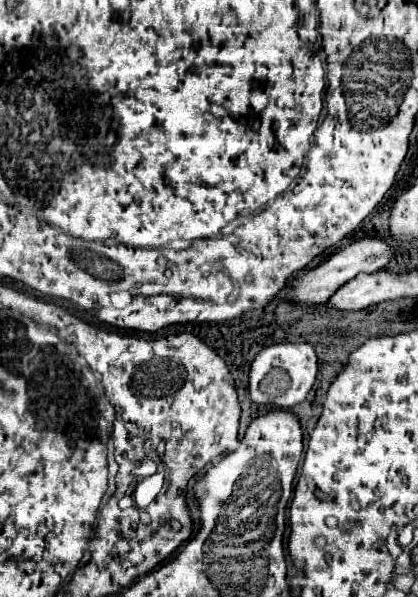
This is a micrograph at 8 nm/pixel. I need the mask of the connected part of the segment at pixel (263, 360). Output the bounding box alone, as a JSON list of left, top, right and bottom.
[249,343,317,409]

